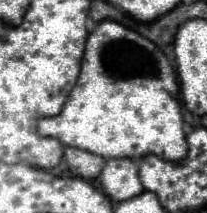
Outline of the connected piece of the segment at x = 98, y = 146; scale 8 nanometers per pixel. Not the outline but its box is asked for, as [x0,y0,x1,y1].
[38,19,188,161]

